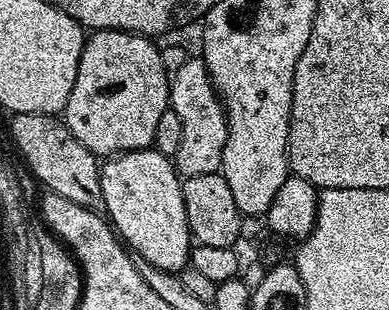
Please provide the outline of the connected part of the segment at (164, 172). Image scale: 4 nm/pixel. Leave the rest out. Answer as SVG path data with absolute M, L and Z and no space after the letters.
M155 147L143 148L137 152L122 152L118 156L107 157L99 165L100 169L100 186L102 188L102 198L105 200L105 206L103 211L106 213L107 219L110 221L113 228L116 230L116 235L120 237L121 241L135 255L145 259L146 262L150 262L156 268L161 268L163 271L172 273L181 273L185 268L189 267L190 264L190 253L194 247L194 241L192 238L192 231L188 228L188 219L186 218L186 202L182 198L182 190L184 189L182 183L182 177L176 170L176 165L169 157L163 156L161 152L157 152Z

